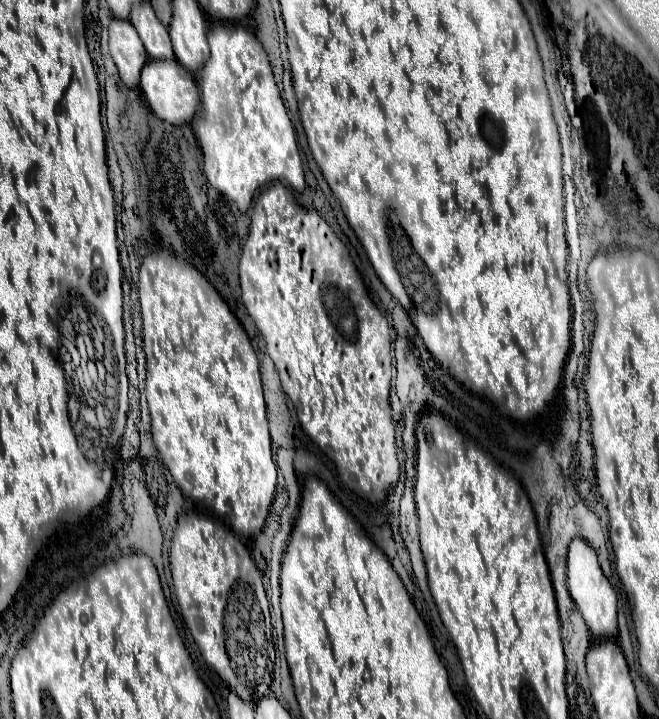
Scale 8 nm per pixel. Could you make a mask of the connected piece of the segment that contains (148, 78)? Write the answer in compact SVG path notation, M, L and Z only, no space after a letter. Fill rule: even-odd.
M150 60L142 68L142 80L140 90L150 106L150 110L160 118L170 122L172 126L190 124L200 114L200 90L196 88L194 76L184 70L176 60Z

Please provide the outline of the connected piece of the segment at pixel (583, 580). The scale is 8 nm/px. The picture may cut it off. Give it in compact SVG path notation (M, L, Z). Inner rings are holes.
M574 538L570 542L568 552L568 590L578 606L588 630L594 638L614 638L618 634L616 624L616 594L608 582L608 578L602 574L596 552L586 544L582 538Z

